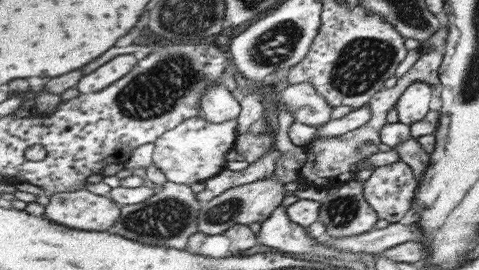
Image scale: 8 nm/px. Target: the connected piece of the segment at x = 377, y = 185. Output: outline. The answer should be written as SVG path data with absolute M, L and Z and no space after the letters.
M397 160L394 164L372 169L370 178L362 184L362 198L368 207L377 214L378 219L382 218L387 223L398 223L398 220L410 207L416 188L417 182L412 176L412 170L404 162Z

